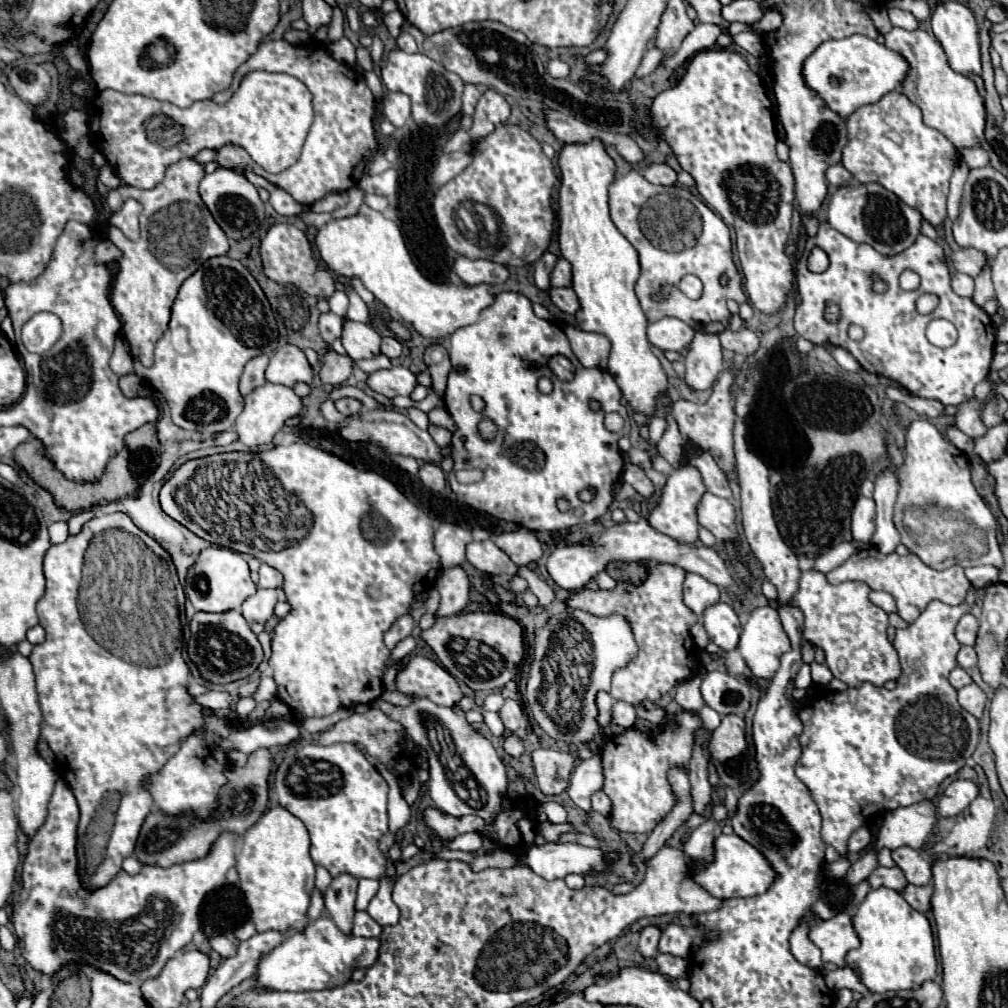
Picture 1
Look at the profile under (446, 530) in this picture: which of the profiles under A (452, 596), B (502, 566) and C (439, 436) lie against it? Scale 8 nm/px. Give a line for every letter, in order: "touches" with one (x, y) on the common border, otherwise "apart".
A: touches (452, 565)
B: touches (465, 549)
C: apart

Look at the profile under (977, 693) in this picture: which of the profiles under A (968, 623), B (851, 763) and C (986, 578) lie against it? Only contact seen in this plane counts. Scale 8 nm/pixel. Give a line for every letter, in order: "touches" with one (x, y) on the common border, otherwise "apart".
A: apart
B: touches (965, 708)
C: apart

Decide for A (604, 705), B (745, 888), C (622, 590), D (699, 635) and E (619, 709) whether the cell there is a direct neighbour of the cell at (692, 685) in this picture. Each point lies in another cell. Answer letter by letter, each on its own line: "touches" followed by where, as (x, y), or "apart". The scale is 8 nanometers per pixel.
A: apart
B: apart
C: touches (683, 680)
D: apart
E: apart

